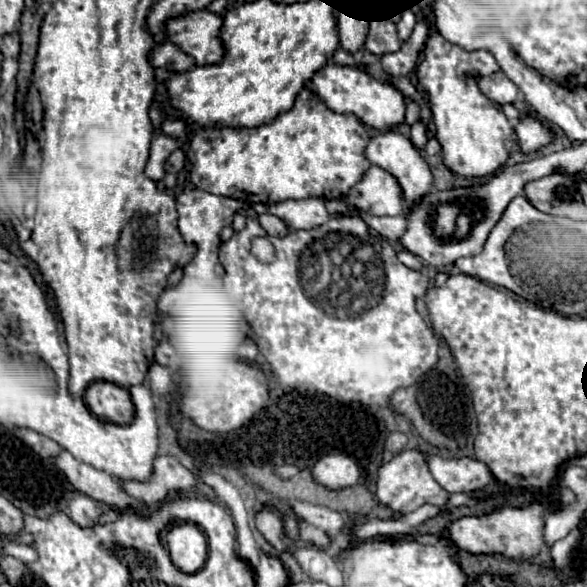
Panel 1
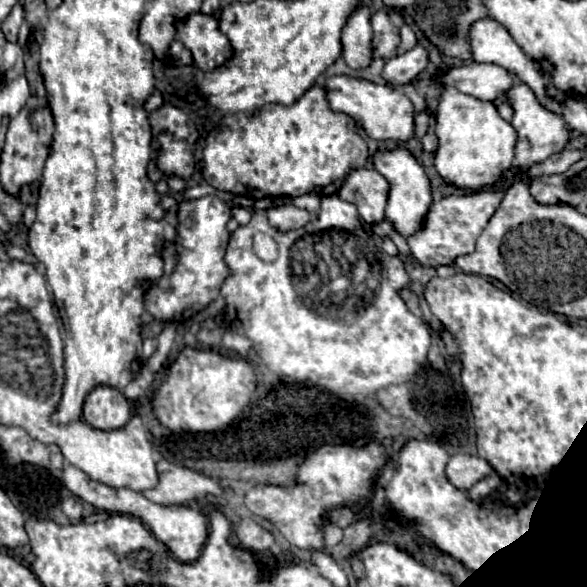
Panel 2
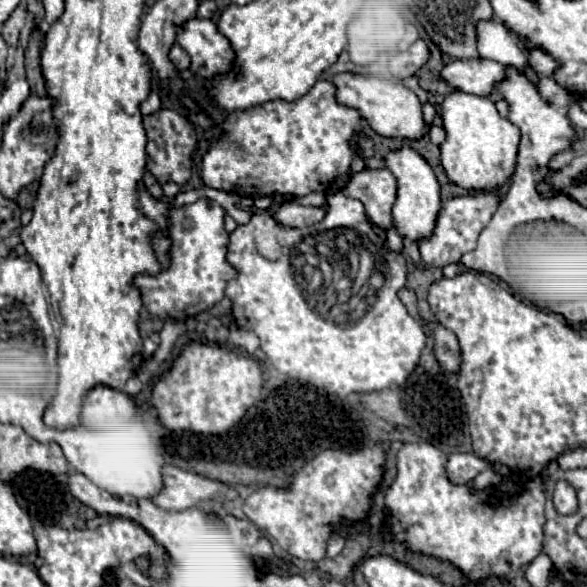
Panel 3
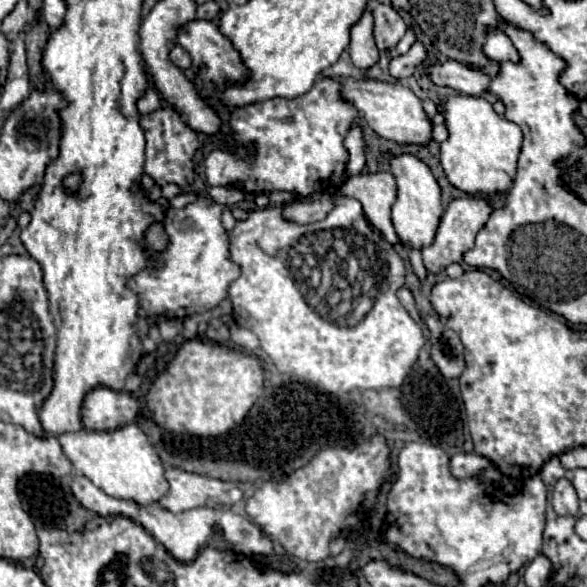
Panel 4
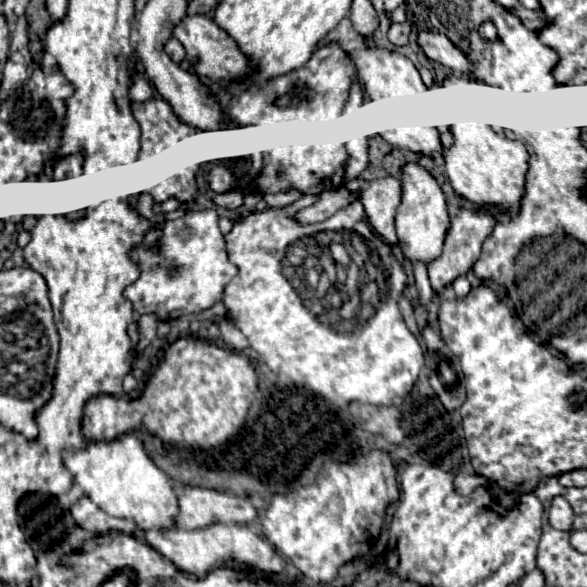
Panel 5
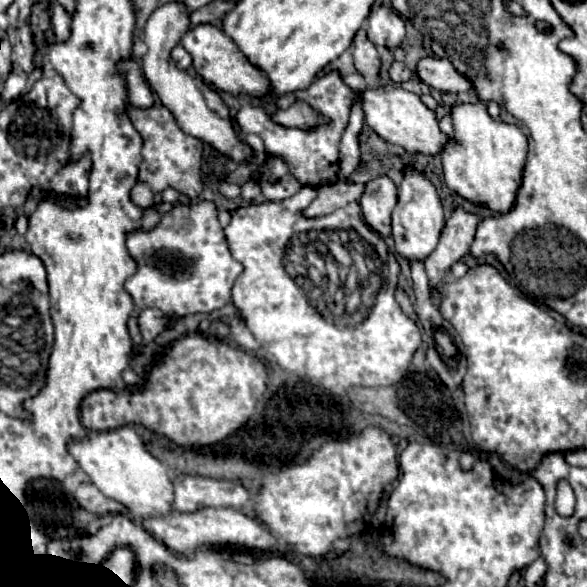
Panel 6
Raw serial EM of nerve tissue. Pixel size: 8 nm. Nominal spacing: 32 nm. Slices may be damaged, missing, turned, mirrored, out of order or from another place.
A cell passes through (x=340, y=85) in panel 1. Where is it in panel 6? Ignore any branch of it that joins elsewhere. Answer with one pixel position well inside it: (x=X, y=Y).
(x=395, y=114)

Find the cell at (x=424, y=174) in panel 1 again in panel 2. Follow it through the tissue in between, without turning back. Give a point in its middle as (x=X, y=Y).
(x=409, y=197)

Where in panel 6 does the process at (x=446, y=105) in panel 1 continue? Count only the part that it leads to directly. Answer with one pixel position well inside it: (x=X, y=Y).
(x=482, y=165)

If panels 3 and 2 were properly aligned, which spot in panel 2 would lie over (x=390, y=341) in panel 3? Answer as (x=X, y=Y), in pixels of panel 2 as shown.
(x=394, y=338)

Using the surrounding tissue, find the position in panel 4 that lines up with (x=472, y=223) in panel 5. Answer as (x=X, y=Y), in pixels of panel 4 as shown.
(x=465, y=215)

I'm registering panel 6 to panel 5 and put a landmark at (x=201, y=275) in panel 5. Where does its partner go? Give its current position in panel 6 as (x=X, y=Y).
(x=206, y=272)

